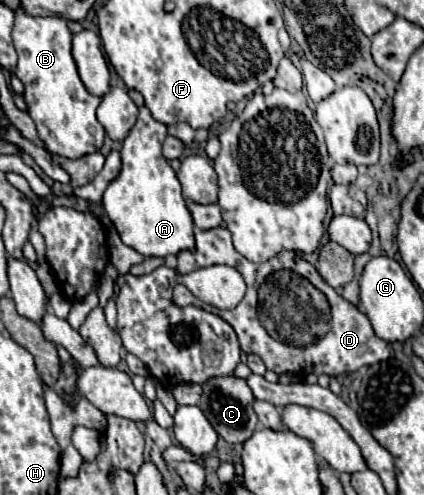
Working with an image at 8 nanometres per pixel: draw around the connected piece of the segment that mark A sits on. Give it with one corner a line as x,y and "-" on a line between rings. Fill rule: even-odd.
140,107
136,125
122,141
122,169
108,183
102,207
114,223
124,245
136,249
146,257
176,255
184,249
194,249
194,221
180,193
180,183
174,169
162,155
166,125
156,121
146,107

